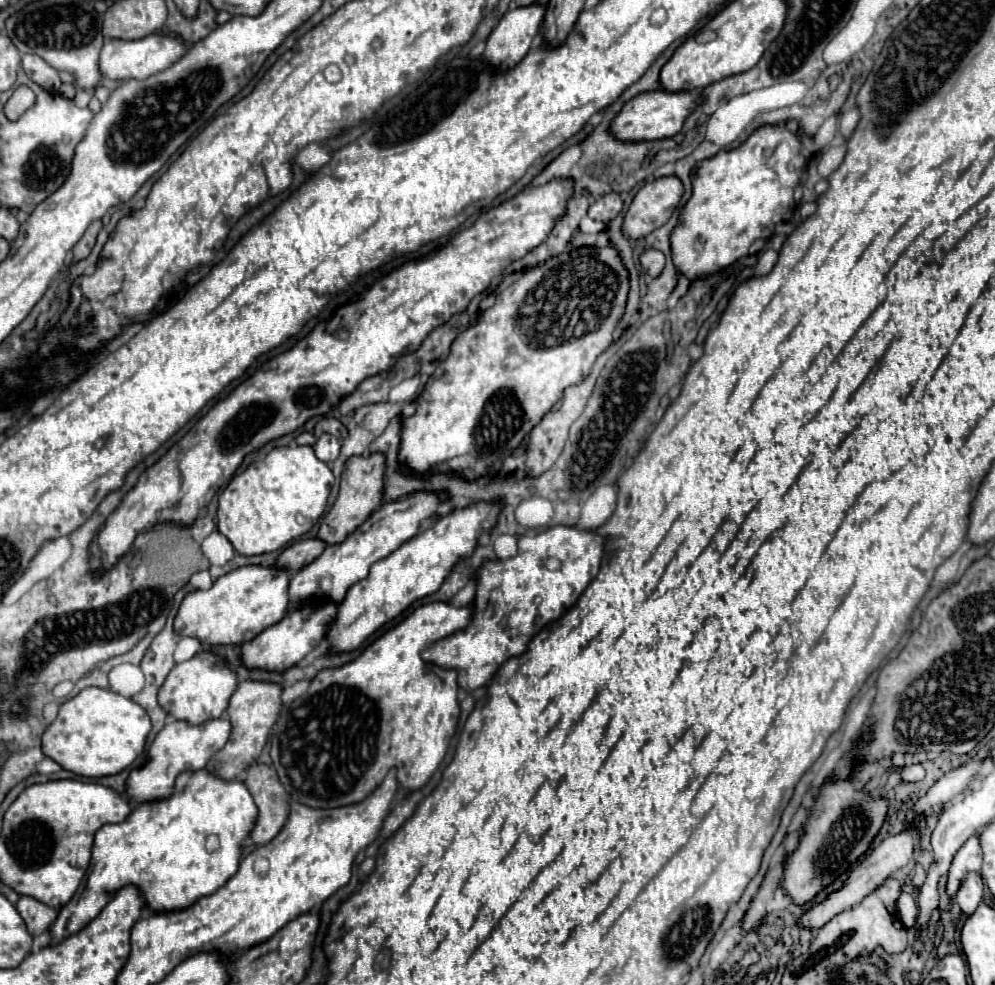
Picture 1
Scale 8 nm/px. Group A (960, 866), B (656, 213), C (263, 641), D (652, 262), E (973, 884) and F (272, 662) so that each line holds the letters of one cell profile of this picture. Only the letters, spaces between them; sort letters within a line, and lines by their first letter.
A
B
C F
D
E

